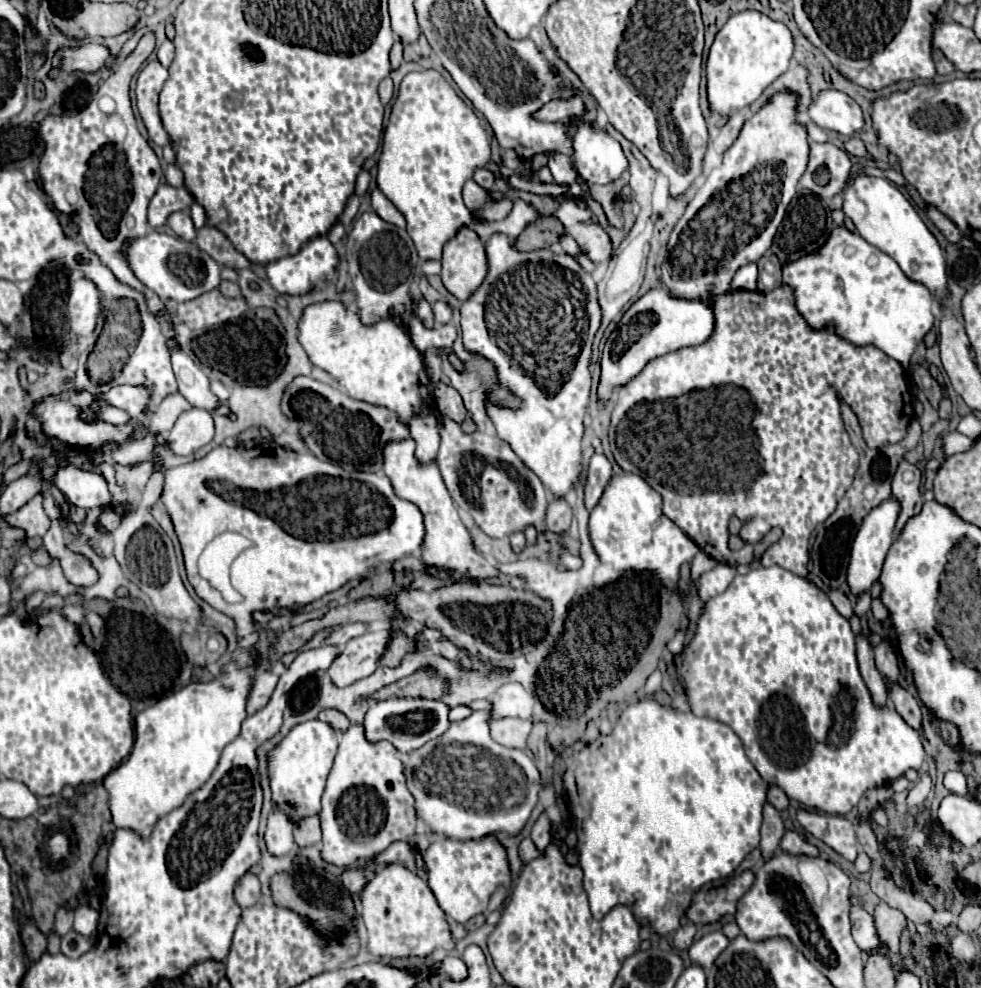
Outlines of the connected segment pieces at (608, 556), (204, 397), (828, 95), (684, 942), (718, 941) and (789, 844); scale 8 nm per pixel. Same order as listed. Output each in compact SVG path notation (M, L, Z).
M622 472L622 474L612 476L612 480L608 482L600 502L590 512L588 532L590 532L590 540L592 540L594 552L600 558L600 562L610 564L618 572L624 572L624 570L652 570L660 578L660 582L664 582L664 586L668 586L670 590L676 590L676 592L680 592L678 590L680 566L684 562L690 562L696 556L696 552L700 550L692 542L692 538L688 538L668 516L664 516L662 496L652 486L648 486L648 482L644 478L640 478L638 474L632 474L632 472Z
M172 354L172 368L178 380L178 390L180 394L196 408L204 410L214 410L218 408L218 398L210 390L210 380L208 376L194 364L192 358L186 354Z
M820 90L812 98L808 114L820 128L836 130L846 136L864 126L860 106L840 90Z
M688 922L686 926L682 926L676 934L674 934L674 948L678 950L684 950L692 944L694 940L694 934L696 934L696 926L692 922Z
M710 932L706 936L702 936L700 940L696 940L690 948L690 960L702 968L710 968L712 962L718 958L720 950L724 950L724 946L728 946L728 938L722 932Z
M786 832L782 838L784 852L788 854L798 854L798 856L818 856L818 848L810 842L806 842L804 838L800 838L796 832Z

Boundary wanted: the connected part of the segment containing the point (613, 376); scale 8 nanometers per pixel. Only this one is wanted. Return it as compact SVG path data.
M656 288L646 292L642 298L638 298L622 316L616 330L606 340L606 346L602 350L600 360L600 384L598 384L598 398L600 402L606 402L612 396L612 390L616 386L628 384L634 376L638 376L646 362L664 356L668 352L674 352L684 346L696 346L710 338L714 330L714 314L712 314L712 300L700 300L700 302L688 302L678 300L668 294L664 288Z

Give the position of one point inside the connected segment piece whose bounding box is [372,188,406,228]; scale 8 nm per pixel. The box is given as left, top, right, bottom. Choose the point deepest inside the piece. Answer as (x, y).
(383, 206)

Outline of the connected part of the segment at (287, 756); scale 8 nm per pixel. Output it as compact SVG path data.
M308 720L290 730L290 734L268 754L272 800L278 810L288 814L294 822L304 816L316 816L320 812L320 798L326 786L328 772L338 748L338 732L326 722Z

